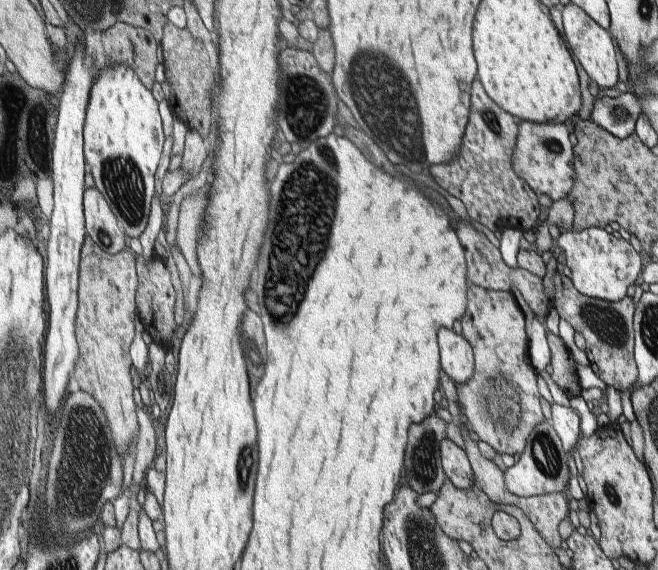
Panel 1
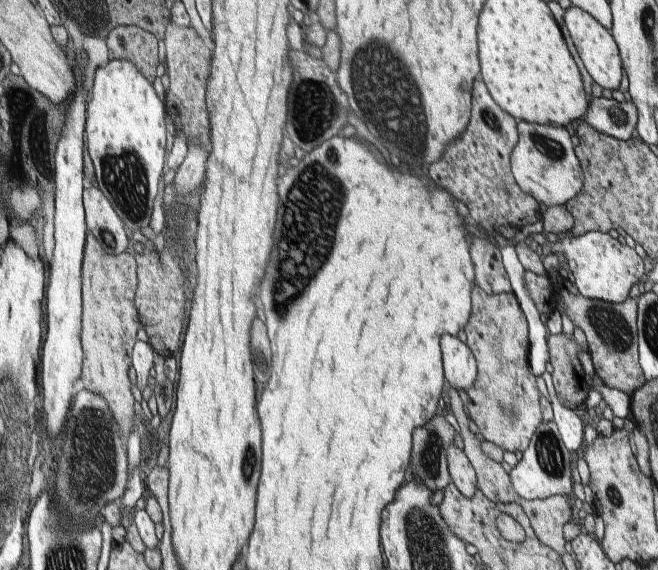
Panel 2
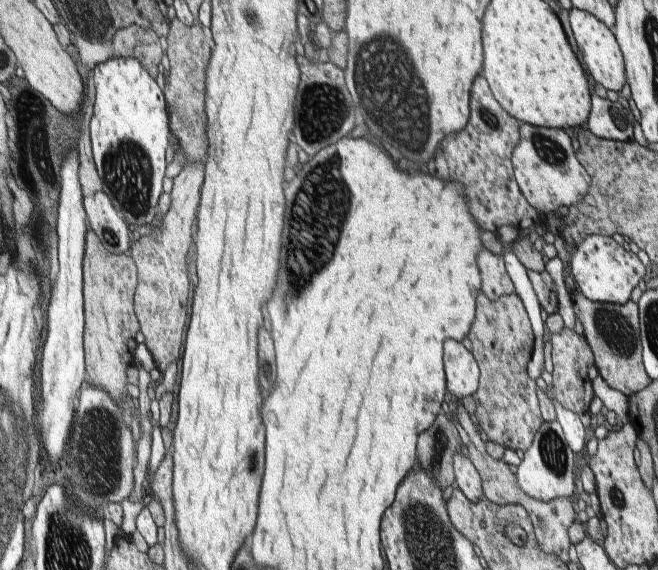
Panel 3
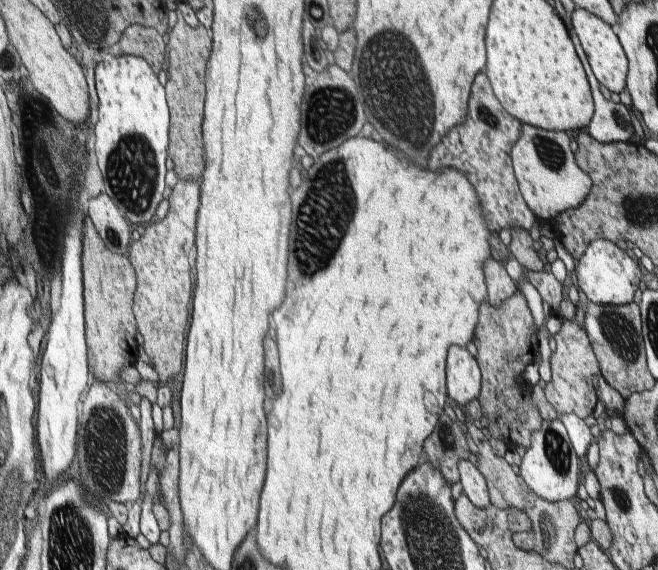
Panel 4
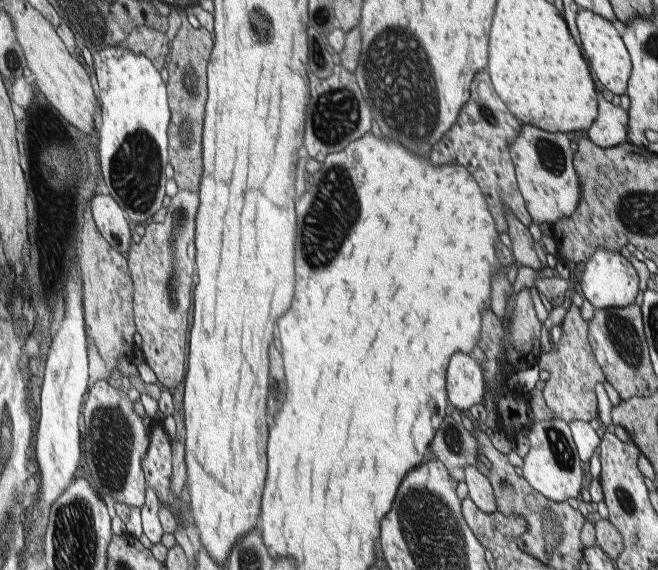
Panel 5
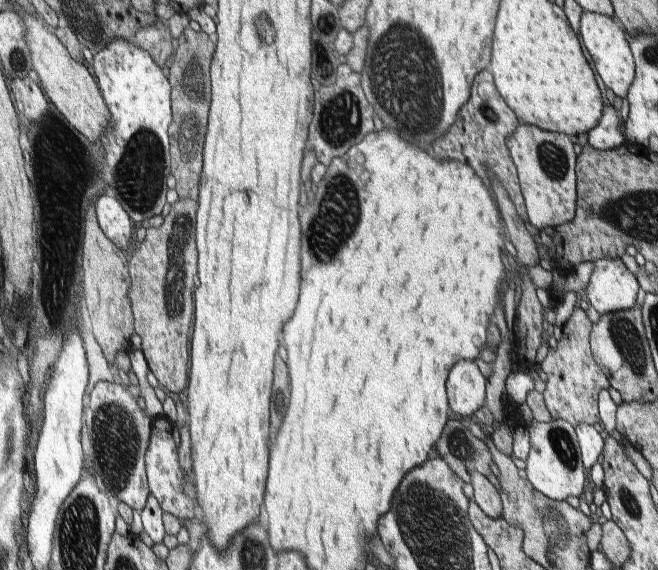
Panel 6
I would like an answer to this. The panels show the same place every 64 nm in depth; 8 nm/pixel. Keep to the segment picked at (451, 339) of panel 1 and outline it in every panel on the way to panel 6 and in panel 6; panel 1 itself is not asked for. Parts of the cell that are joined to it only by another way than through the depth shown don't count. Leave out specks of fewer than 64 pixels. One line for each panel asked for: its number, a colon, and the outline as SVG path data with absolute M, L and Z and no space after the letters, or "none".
2: M443 334L441 338L443 374L447 374L447 386L455 390L469 390L477 382L477 362L469 344L457 340L457 336Z
3: M447 340L443 344L443 366L447 368L447 390L453 400L473 396L479 388L479 364L475 354L465 350L461 342Z
4: M449 346L449 354L447 354L447 394L449 394L449 402L457 404L457 410L461 412L461 406L473 398L477 398L481 394L481 370L477 360L459 346Z
5: M455 352L447 366L447 398L455 414L461 416L469 406L481 402L485 394L485 378L479 362L471 354Z
6: M459 360L453 364L447 378L447 402L453 416L471 416L479 406L485 404L483 388L487 378L481 374L477 362Z

